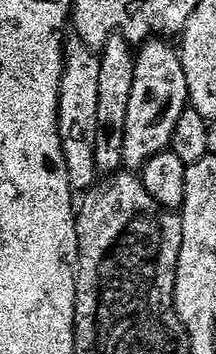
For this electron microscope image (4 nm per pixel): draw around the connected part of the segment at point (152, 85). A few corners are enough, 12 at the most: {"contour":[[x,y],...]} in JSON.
{"contour":[[171,41],[135,51],[122,166],[169,149],[189,105]]}

